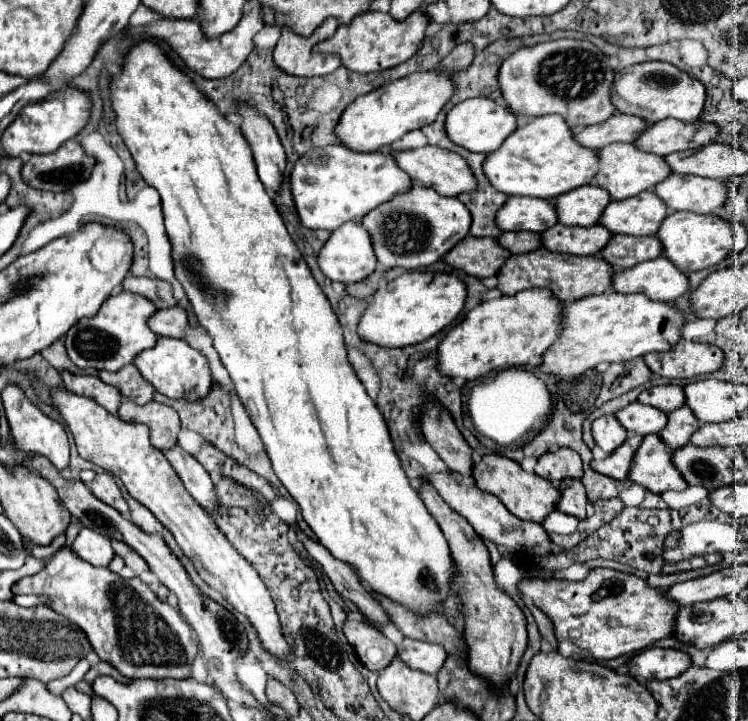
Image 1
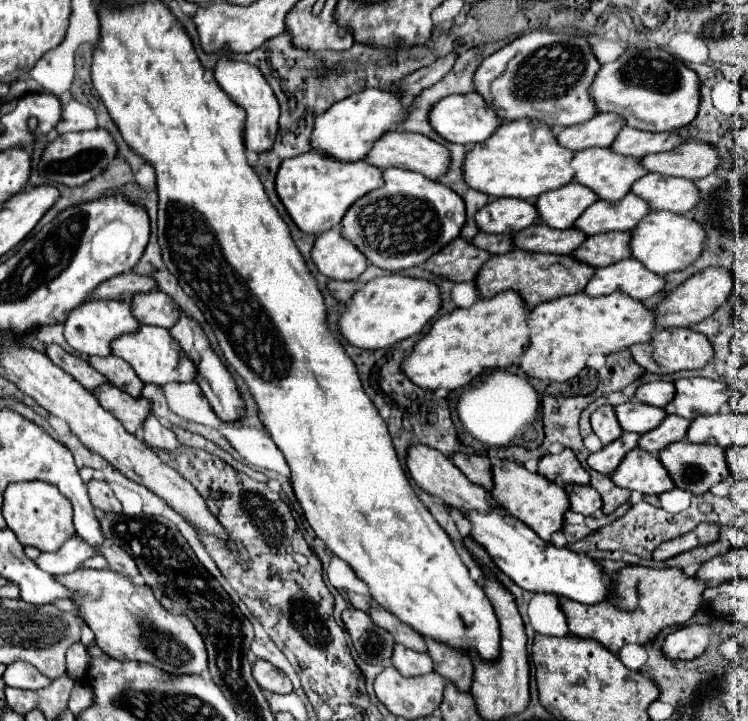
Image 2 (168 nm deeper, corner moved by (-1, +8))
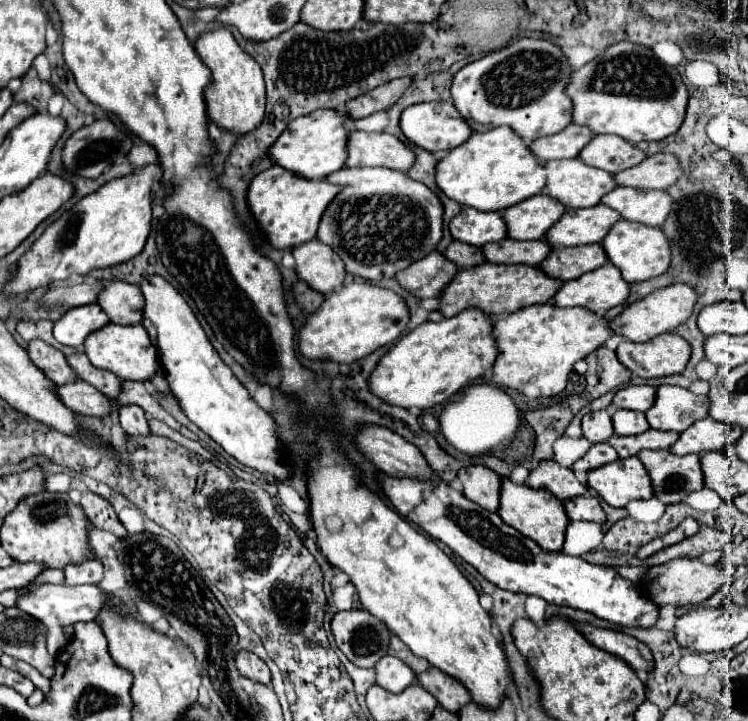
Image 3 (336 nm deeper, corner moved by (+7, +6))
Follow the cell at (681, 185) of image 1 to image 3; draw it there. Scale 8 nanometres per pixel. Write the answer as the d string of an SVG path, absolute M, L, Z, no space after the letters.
M618 186L600 202L616 210L624 220L646 226L662 226L666 214L670 214L670 196L662 190L630 190Z

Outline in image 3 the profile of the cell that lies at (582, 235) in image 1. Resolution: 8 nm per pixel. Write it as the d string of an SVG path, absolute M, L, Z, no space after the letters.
M504 238L494 244L484 244L482 254L486 262L492 264L528 264L538 266L550 252L544 240L528 240L528 242L514 242L512 238Z

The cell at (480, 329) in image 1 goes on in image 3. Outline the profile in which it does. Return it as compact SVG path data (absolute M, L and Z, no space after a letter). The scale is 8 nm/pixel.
M470 308L440 322L424 322L404 334L376 364L368 378L368 390L390 406L428 410L444 404L452 394L486 376L496 352L490 318Z

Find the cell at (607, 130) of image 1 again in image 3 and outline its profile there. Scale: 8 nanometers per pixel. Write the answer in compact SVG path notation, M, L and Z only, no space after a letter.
M568 124L562 132L538 138L530 142L530 150L538 160L566 160L566 158L576 158L578 150L590 142L592 134L590 130L582 130L582 126Z

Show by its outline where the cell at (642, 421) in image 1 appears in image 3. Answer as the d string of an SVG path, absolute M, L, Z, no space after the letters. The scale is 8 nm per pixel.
M616 410L612 414L612 424L618 436L636 436L650 428L646 422L646 416L634 410Z

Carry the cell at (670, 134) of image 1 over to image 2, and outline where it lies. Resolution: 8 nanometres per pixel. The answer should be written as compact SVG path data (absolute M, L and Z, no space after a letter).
M622 128L618 138L614 140L614 150L624 156L644 158L654 152L666 152L684 144L684 138L674 132L644 132L636 128Z

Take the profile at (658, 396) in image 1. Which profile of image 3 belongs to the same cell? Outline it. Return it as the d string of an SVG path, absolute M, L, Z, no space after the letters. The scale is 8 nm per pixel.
M626 386L614 394L612 406L622 410L646 412L654 402L654 394L656 390L652 386Z

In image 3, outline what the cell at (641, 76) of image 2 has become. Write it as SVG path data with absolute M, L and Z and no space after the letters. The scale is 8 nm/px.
M628 40L610 44L602 54L598 54L592 62L570 74L570 82L566 86L566 96L572 100L572 122L578 126L588 126L592 134L614 134L624 138L630 144L638 144L642 140L662 140L674 134L684 122L688 90L676 68L662 64L656 60L654 52L642 44L632 44Z

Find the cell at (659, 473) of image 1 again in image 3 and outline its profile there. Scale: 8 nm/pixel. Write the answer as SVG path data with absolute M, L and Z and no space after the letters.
M636 456L590 470L586 482L614 508L624 508L632 500L652 498L650 480Z

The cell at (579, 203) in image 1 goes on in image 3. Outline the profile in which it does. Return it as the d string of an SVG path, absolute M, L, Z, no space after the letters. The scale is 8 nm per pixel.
M538 194L502 210L502 220L506 222L508 238L540 240L562 214L564 210L558 202L550 202L550 198Z

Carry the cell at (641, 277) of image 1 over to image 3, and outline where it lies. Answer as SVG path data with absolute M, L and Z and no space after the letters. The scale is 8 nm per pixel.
M606 262L604 266L582 274L576 280L568 280L560 286L558 294L554 294L554 306L562 308L586 308L596 314L604 314L606 310L624 304L628 298L630 284L618 278L618 270Z

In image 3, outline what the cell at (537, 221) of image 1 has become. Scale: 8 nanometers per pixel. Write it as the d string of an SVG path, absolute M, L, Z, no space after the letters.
M462 208L450 222L450 234L458 242L484 246L506 238L506 226L500 214L478 214L476 210Z

